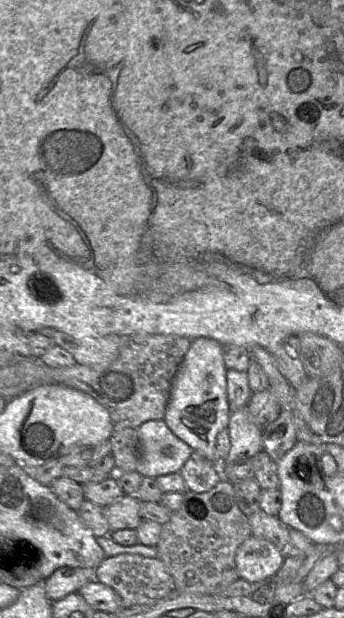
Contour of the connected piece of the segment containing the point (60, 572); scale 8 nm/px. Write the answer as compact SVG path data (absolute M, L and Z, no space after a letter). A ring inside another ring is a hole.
M58 568L43 581L47 598L54 602L70 593L78 593L82 586L94 579L94 572L91 568Z

